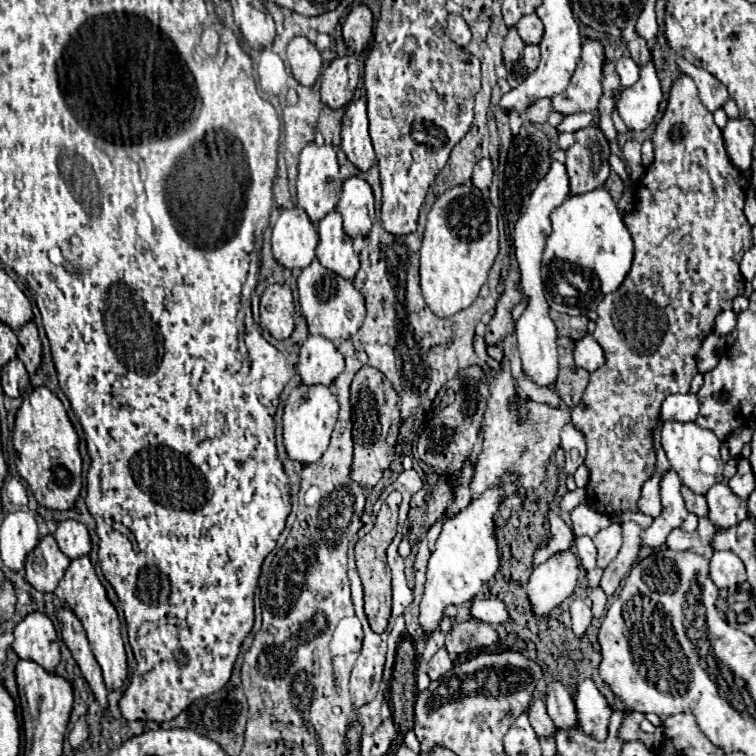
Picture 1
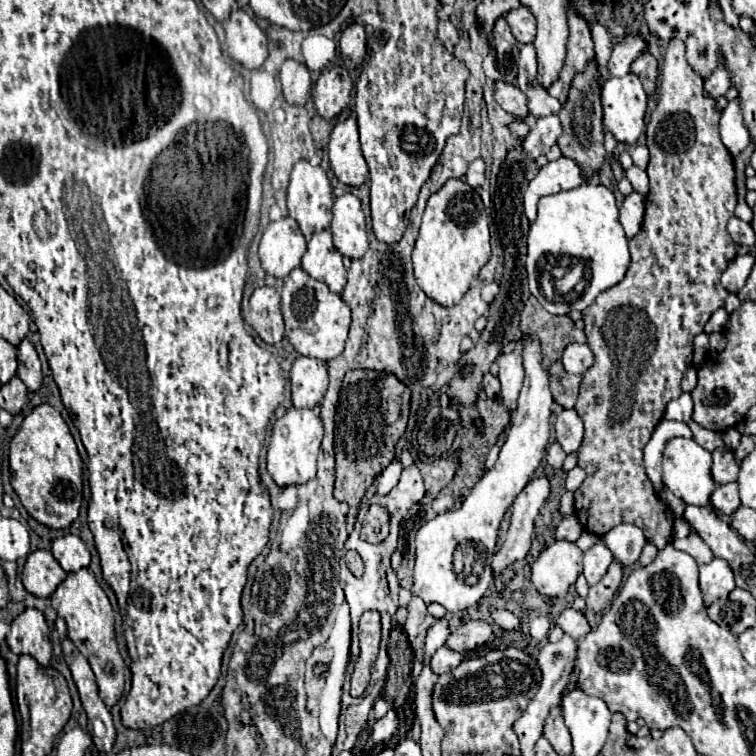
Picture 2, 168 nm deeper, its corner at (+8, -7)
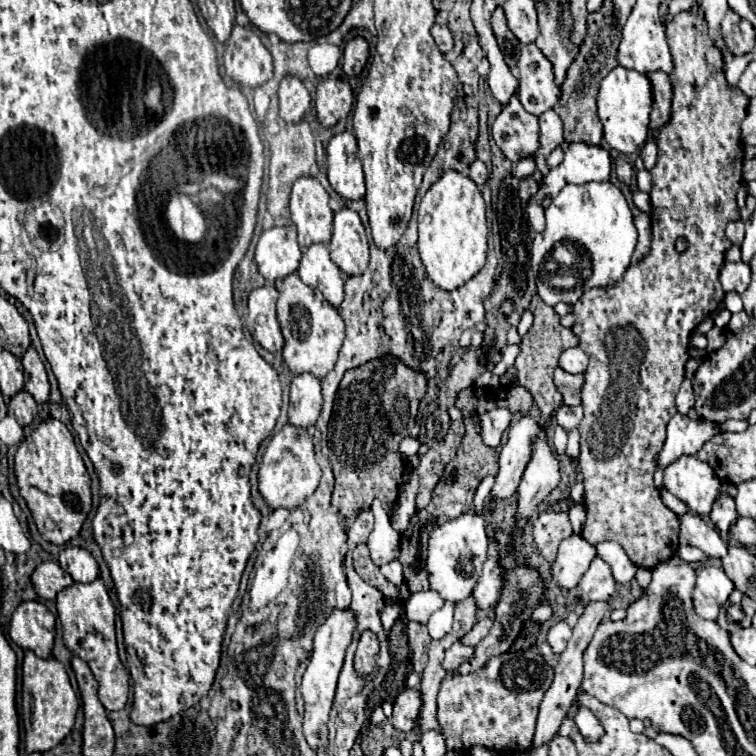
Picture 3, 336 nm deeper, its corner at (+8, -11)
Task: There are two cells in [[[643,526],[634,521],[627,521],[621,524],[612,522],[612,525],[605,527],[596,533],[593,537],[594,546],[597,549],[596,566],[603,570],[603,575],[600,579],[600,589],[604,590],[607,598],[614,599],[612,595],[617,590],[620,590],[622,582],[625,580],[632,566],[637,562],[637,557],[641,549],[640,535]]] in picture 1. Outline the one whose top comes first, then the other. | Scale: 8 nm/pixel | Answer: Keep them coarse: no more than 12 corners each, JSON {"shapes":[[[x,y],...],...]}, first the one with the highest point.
{"shapes":[[[621,523],[620,552],[603,569],[600,589],[607,598],[620,590],[641,549],[643,526]],[[612,522],[593,537],[596,566],[603,570],[620,552],[621,524]]]}

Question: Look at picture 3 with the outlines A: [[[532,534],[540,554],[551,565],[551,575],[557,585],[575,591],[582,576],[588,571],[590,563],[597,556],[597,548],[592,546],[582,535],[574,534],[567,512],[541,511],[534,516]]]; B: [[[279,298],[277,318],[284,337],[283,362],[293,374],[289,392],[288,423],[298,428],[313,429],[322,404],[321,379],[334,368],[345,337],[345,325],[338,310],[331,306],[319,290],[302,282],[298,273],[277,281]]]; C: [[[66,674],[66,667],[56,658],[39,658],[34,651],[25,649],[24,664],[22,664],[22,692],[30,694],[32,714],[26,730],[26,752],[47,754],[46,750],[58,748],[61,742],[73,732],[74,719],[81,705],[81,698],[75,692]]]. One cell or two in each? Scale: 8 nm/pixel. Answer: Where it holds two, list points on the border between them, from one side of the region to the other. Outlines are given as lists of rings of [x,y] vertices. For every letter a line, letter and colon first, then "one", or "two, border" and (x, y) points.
A: two, border (572, 532), (556, 548), (556, 557), (553, 565)
B: two, border (293, 375), (307, 371), (320, 379)
C: one

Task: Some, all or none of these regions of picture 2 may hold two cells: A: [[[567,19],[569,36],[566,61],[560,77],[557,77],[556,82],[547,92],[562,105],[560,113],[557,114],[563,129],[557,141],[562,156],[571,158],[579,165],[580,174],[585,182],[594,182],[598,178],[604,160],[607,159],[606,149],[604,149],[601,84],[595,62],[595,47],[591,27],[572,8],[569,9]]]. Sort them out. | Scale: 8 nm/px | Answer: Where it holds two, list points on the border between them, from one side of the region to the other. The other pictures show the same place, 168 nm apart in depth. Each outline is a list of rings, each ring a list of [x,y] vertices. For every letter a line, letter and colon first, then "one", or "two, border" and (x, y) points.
A: two, border (594, 59), (572, 80), (567, 98), (562, 105)

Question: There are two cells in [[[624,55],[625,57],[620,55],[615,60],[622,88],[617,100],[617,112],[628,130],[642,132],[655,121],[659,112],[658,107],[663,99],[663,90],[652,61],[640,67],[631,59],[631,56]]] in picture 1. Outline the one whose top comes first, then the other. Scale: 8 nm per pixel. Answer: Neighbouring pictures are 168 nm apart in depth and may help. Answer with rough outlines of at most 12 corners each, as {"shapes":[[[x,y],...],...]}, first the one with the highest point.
{"shapes":[[[628,54],[615,60],[622,89],[636,83],[641,68]],[[651,61],[621,90],[617,112],[628,130],[655,121],[663,90]]]}

